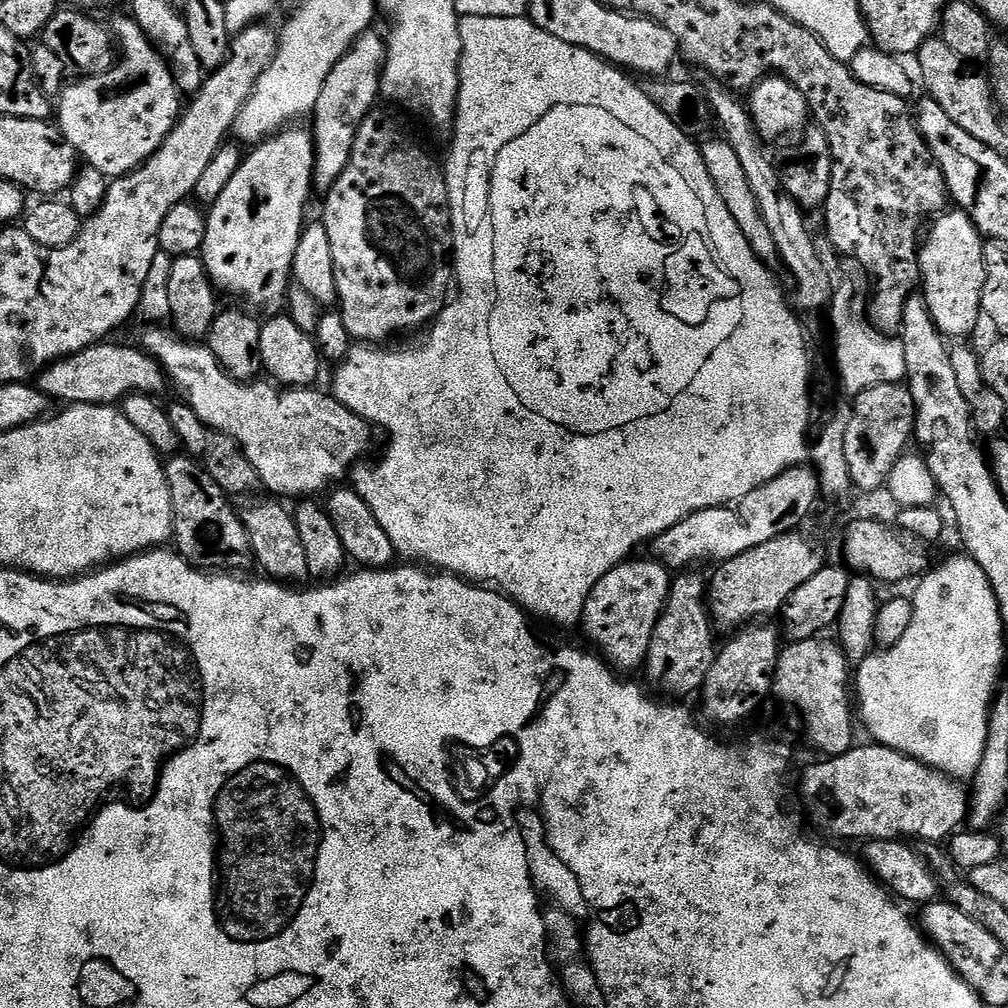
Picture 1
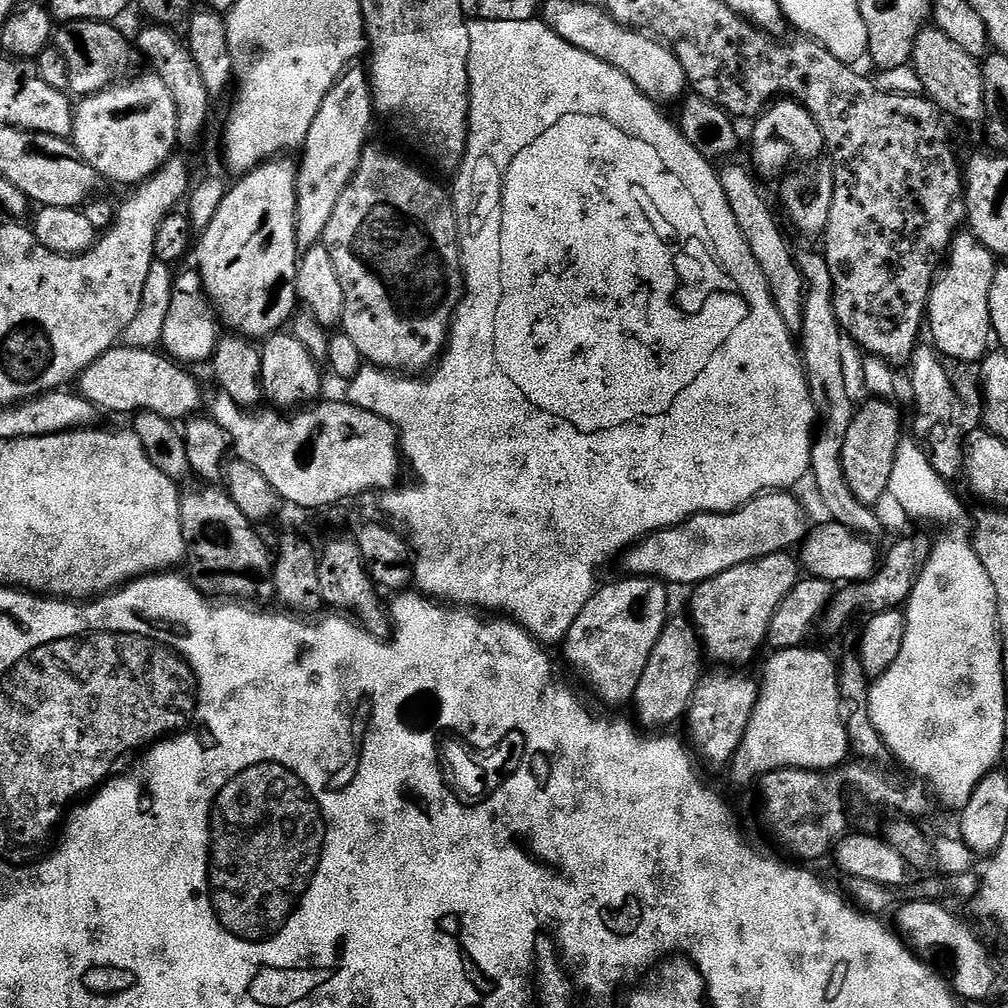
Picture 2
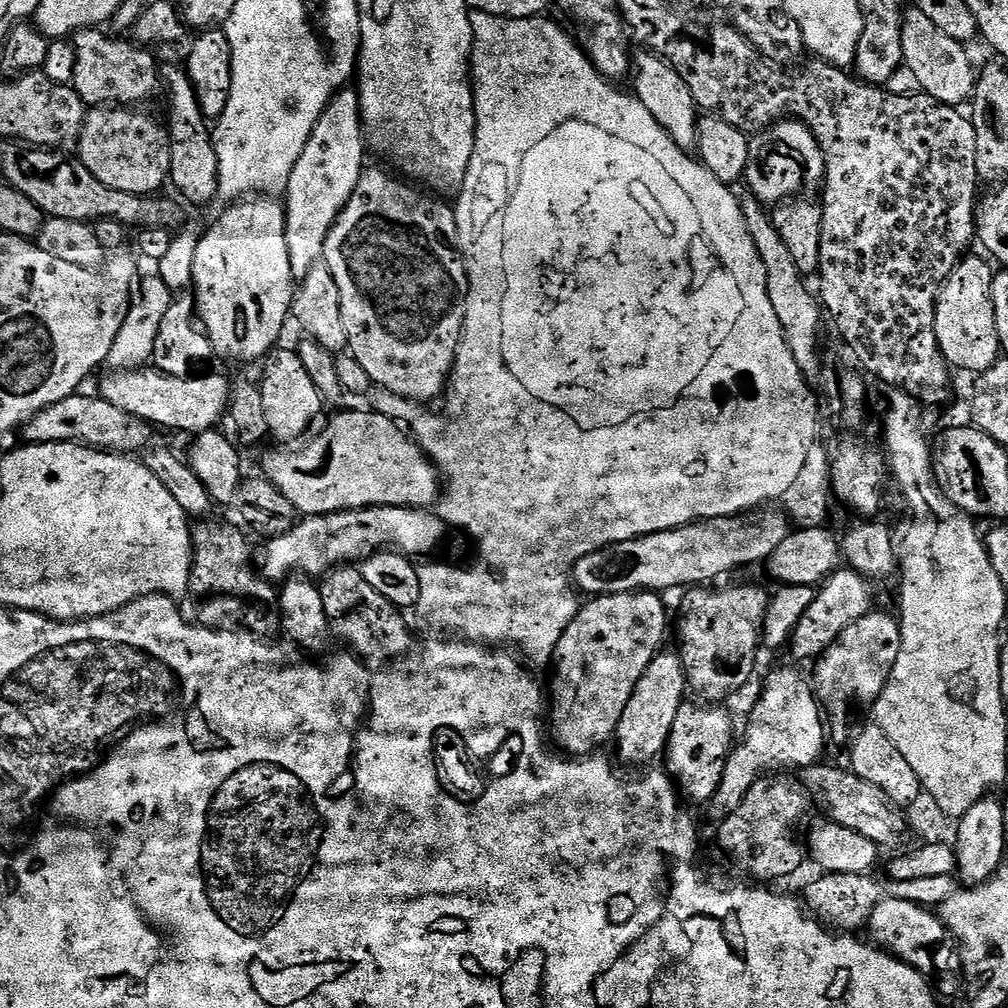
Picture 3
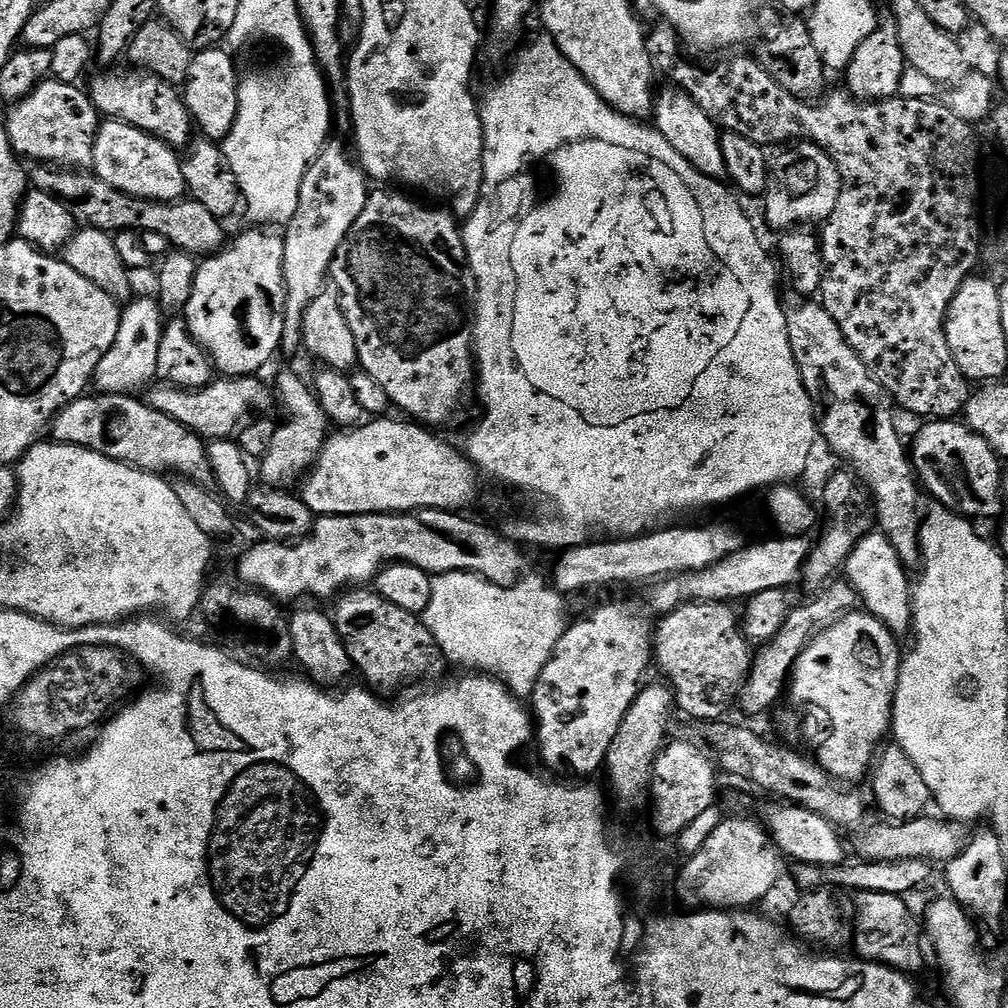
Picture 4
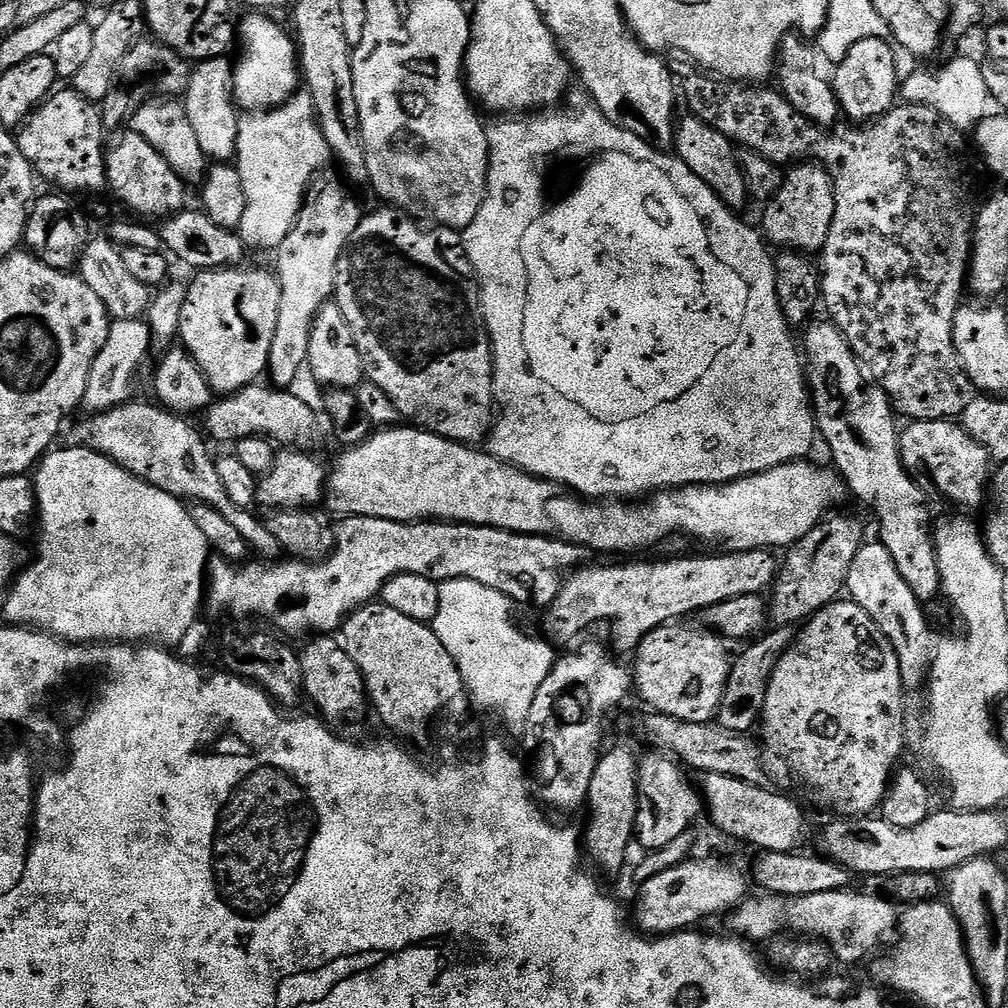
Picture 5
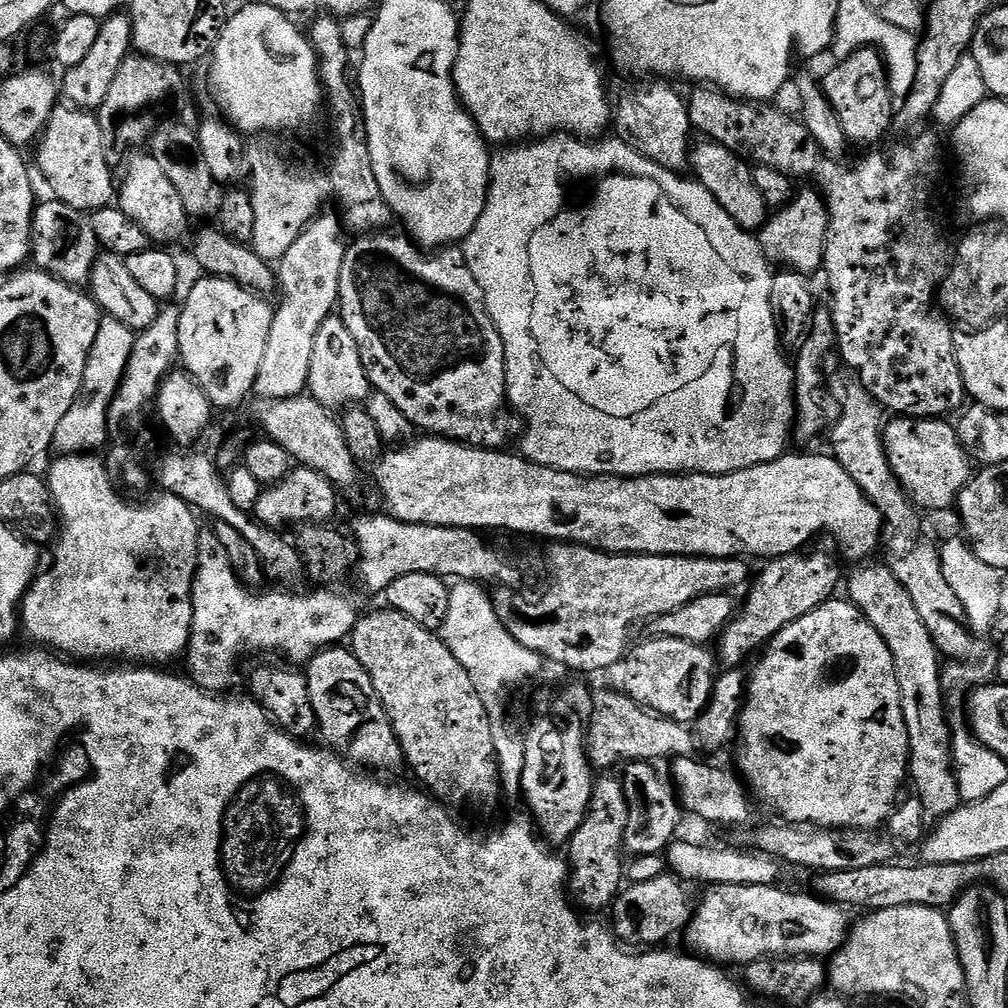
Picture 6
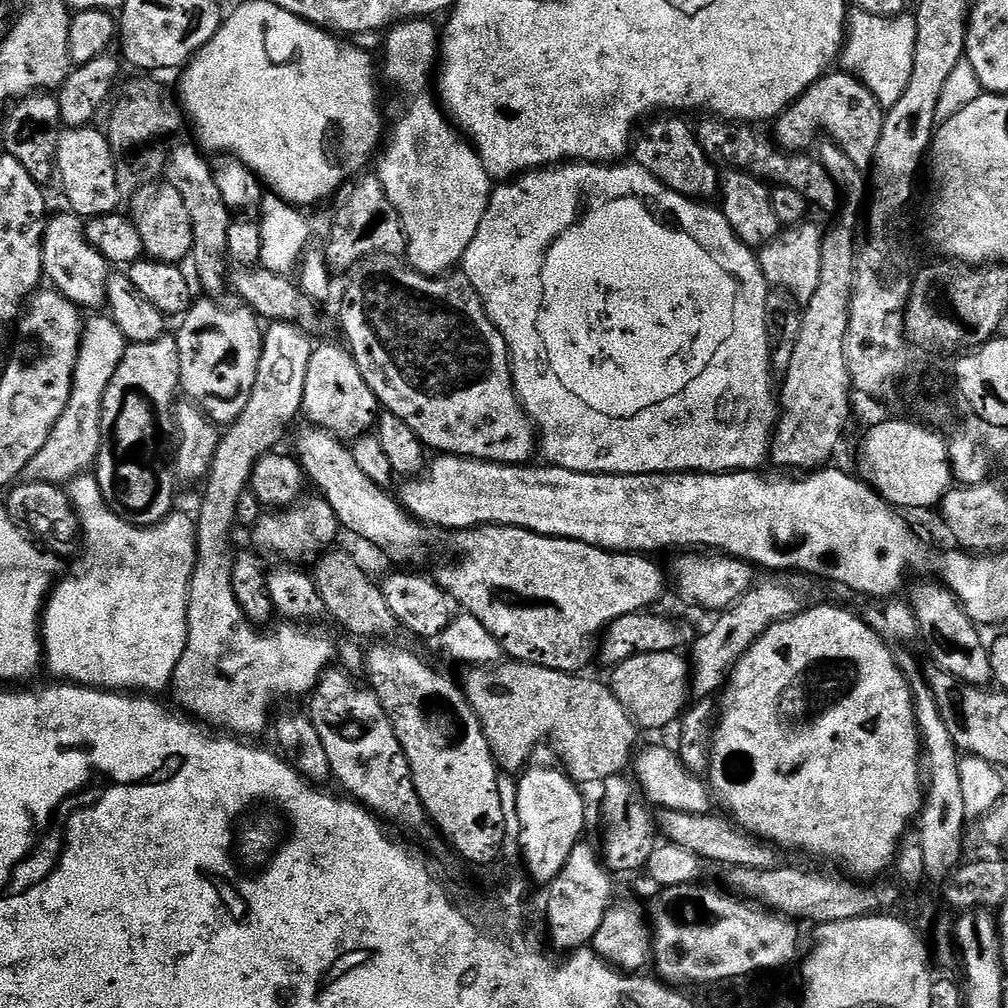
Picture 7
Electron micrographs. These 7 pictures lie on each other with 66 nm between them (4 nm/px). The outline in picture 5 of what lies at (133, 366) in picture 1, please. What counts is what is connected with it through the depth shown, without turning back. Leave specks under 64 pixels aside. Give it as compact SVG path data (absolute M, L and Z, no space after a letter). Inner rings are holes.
M249 384L238 392L229 393L213 401L205 411L207 435L216 440L235 442L247 436L263 436L280 446L295 446L304 450L316 436L320 420L315 410L290 390L263 384Z

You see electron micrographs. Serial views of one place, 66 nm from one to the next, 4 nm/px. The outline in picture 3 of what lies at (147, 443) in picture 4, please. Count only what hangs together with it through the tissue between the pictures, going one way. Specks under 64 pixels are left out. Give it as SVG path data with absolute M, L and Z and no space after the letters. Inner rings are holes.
M77 394L46 406L30 422L19 429L24 444L83 444L85 448L98 448L117 454L136 454L150 439L148 422L131 416L107 402L99 395Z

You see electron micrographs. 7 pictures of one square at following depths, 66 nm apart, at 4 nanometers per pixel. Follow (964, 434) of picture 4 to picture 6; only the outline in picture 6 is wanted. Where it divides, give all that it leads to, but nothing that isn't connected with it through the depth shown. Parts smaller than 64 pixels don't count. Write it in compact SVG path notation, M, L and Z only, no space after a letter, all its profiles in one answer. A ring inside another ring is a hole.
M911 416L892 418L884 426L884 449L890 470L912 503L921 510L944 512L955 505L974 475L974 464L960 444L955 427L944 418L918 420Z

